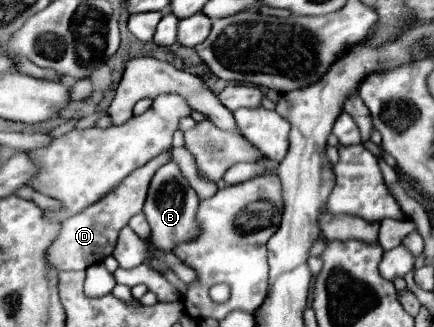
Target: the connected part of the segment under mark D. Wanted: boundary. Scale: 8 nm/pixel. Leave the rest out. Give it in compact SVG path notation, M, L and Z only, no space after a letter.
M164 150L160 156L150 160L146 166L132 172L116 190L106 194L102 200L88 206L84 212L72 216L70 220L64 220L56 240L48 246L48 252L46 252L48 264L60 274L60 272L66 272L66 270L86 270L88 266L92 266L96 262L102 262L106 256L110 256L114 246L116 246L120 230L128 224L128 220L134 214L142 212L146 192L148 192L148 184L150 184L152 176L156 174L156 170L162 164L168 162L168 158L170 158L168 154L170 152Z

